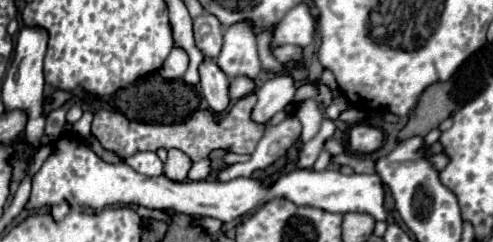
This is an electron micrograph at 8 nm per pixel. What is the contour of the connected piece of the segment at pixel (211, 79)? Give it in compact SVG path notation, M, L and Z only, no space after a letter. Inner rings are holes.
M204 59L200 65L200 85L202 93L214 113L222 113L228 107L228 75L216 65L214 59Z

